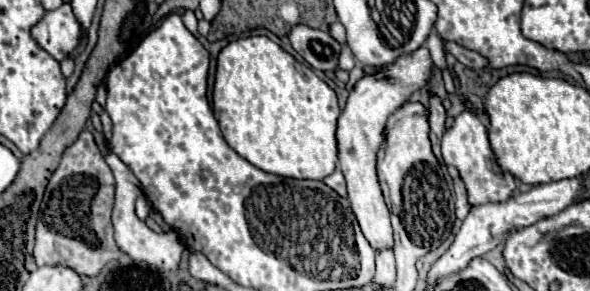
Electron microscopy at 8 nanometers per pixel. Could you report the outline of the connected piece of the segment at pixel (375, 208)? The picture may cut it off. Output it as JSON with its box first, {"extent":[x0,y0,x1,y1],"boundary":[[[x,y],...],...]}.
{"extent":[337,47,431,251],"boundary":[[[419,47],[415,53],[407,57],[399,57],[393,65],[389,65],[385,71],[367,75],[351,89],[347,105],[339,117],[337,125],[337,143],[339,143],[339,169],[345,175],[347,191],[349,191],[349,203],[351,209],[361,225],[361,231],[365,239],[371,243],[375,251],[393,249],[393,229],[389,223],[389,209],[385,207],[383,193],[377,181],[375,173],[375,155],[383,141],[383,127],[387,117],[399,109],[407,97],[423,87],[431,75],[431,57],[425,47]]]}

